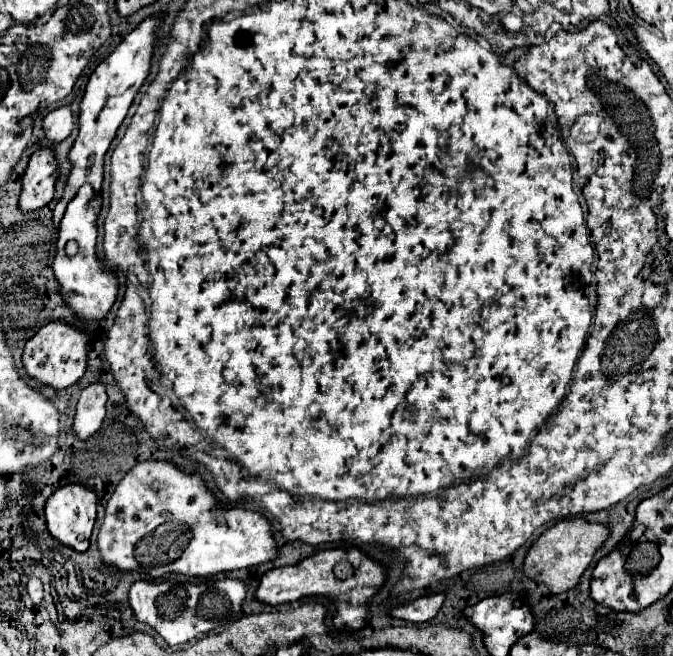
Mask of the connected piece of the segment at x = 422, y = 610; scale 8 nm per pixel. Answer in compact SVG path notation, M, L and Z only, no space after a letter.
M443 594L425 596L425 598L419 598L419 600L411 602L411 604L401 606L401 608L393 608L391 614L401 618L401 620L407 620L407 622L427 622L437 614L443 600L445 600Z

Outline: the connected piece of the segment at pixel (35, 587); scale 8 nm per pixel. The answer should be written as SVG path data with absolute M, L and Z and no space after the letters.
M31 576L29 582L27 582L27 592L29 592L29 596L31 596L31 600L33 600L35 604L41 602L41 598L43 598L43 586L41 586L41 580L35 578L35 576Z

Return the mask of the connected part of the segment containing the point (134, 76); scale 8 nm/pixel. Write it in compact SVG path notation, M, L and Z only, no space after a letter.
M155 14L147 20L143 20L131 34L125 36L125 40L95 68L91 74L85 94L79 104L79 134L69 150L69 162L71 162L71 172L63 188L63 198L57 202L53 210L53 226L57 228L61 222L61 216L65 212L67 202L77 194L77 190L87 182L93 186L95 194L101 190L101 180L103 180L103 158L105 152L115 138L115 132L119 124L123 122L137 90L141 88L143 80L149 74L149 64L151 64L151 54L155 48L155 30L159 26L161 16Z

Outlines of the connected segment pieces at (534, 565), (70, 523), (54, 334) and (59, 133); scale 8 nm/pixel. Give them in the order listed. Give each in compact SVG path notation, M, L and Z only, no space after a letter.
M563 520L545 530L529 548L523 572L537 584L545 584L551 594L561 594L577 586L581 574L589 566L595 550L607 540L609 530L603 524L591 524L585 520Z
M77 484L63 486L45 504L47 530L63 546L73 548L77 552L85 552L89 548L91 530L93 530L93 524L95 524L95 512L97 512L97 498L95 498L93 490L77 486Z
M51 322L47 326L43 326L27 344L25 344L25 350L23 350L23 368L25 372L53 388L53 390L63 390L63 388L69 388L71 384L75 384L85 368L87 368L87 334L85 332L79 332L77 328L71 328L63 322Z
M63 106L63 108L57 108L53 112L49 112L45 118L43 118L43 132L45 132L45 138L53 144L59 144L63 142L73 130L73 116L71 116L71 110L69 106Z

